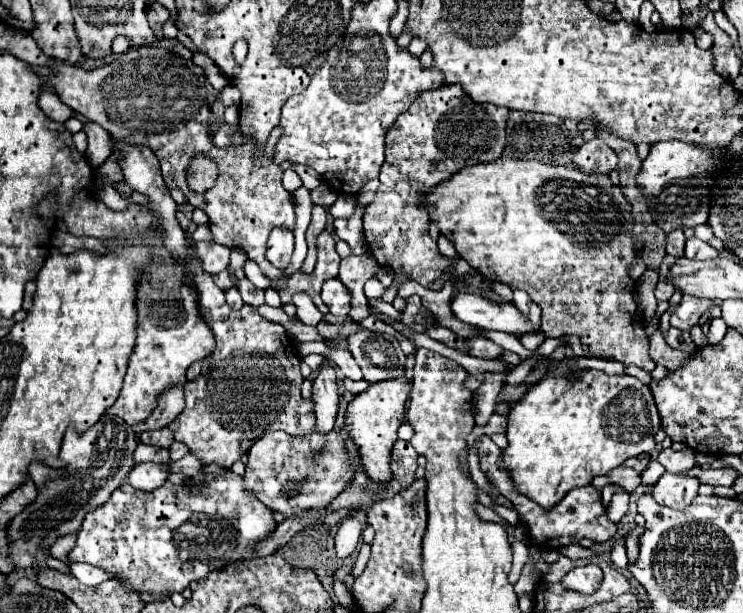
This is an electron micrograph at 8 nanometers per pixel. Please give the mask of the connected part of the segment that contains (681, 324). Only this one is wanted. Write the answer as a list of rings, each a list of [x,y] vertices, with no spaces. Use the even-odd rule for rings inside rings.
[[[683,295],[679,306],[672,312],[670,325],[682,331],[692,329],[705,311],[714,304],[714,301],[708,299],[699,299],[691,295]]]

